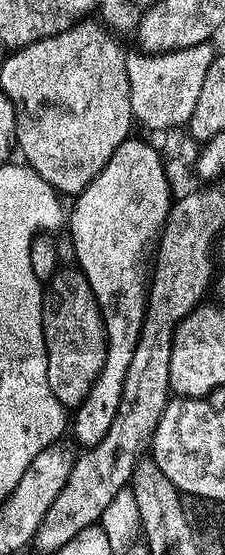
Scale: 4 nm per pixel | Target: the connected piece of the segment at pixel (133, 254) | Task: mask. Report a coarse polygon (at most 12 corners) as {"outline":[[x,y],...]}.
{"outline":[[127,139],[73,198],[68,230],[106,328],[72,413],[116,419],[146,318],[142,252],[172,204],[163,155]]}

